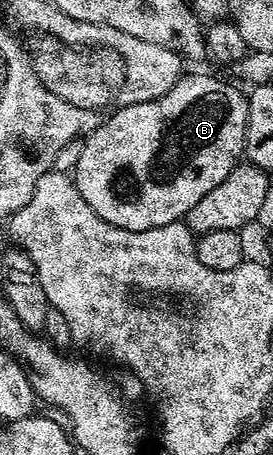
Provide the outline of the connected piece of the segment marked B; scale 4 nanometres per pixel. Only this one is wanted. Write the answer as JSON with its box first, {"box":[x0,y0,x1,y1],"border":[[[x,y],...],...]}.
{"box":[74,73,248,231],"border":[[[185,73],[162,97],[119,107],[84,139],[82,157],[78,157],[74,172],[76,188],[82,193],[82,201],[102,221],[115,227],[145,231],[179,223],[241,162],[247,124],[248,101],[243,90],[212,75]]]}

